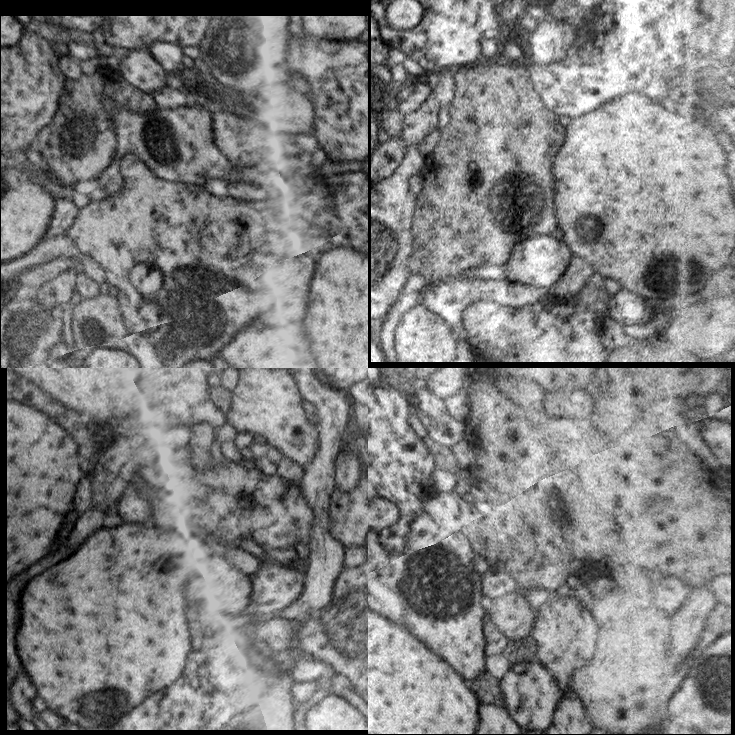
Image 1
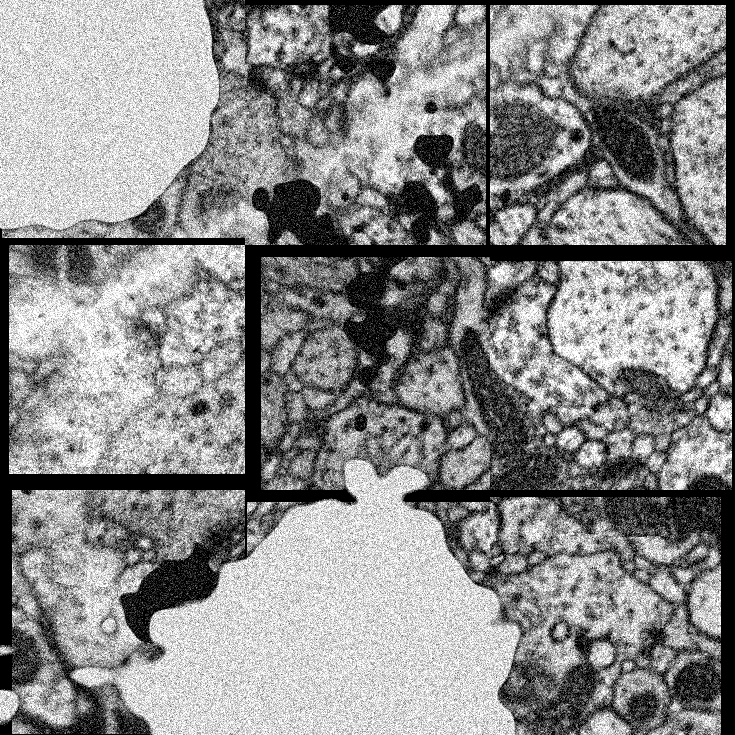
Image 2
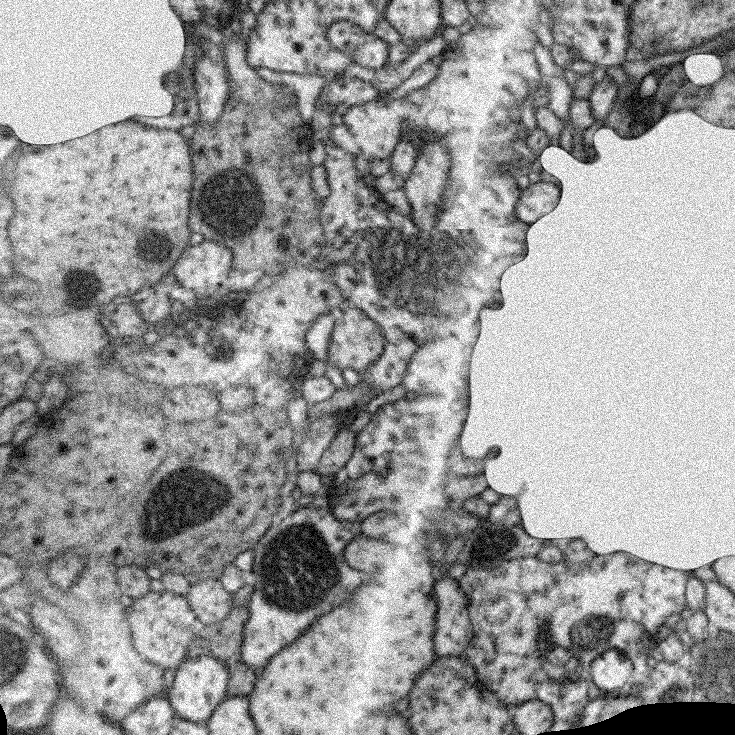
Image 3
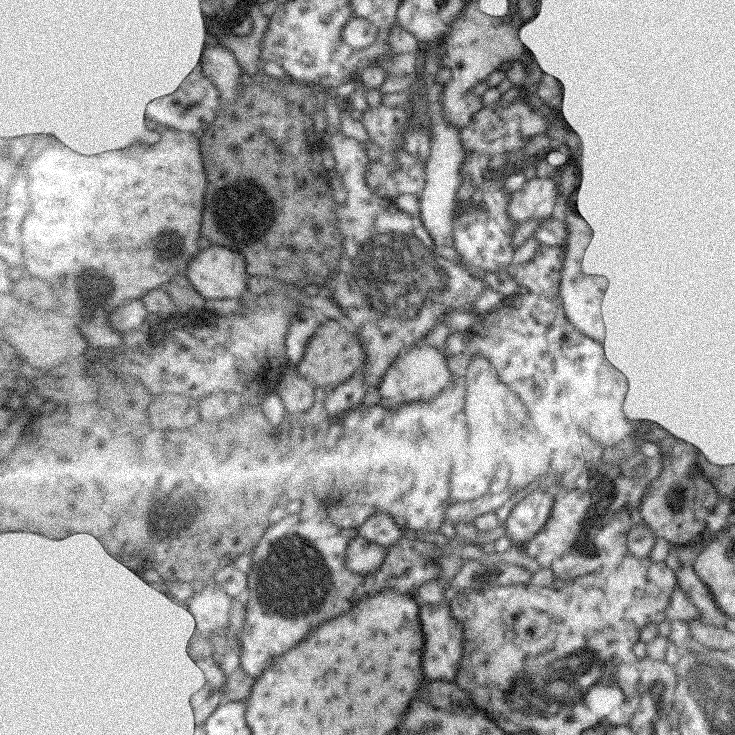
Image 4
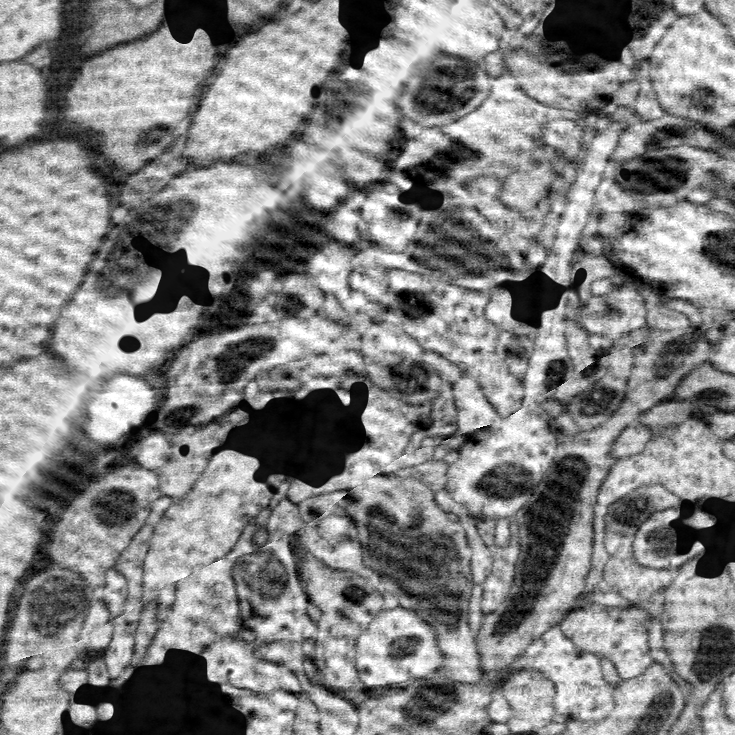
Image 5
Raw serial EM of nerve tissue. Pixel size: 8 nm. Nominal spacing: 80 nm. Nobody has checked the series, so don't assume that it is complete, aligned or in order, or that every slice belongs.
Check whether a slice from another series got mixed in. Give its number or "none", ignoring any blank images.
5

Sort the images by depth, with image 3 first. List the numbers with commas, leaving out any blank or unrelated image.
3, 4, 1, 2

